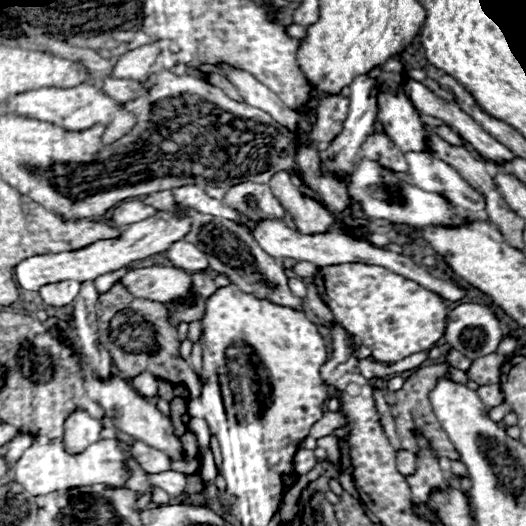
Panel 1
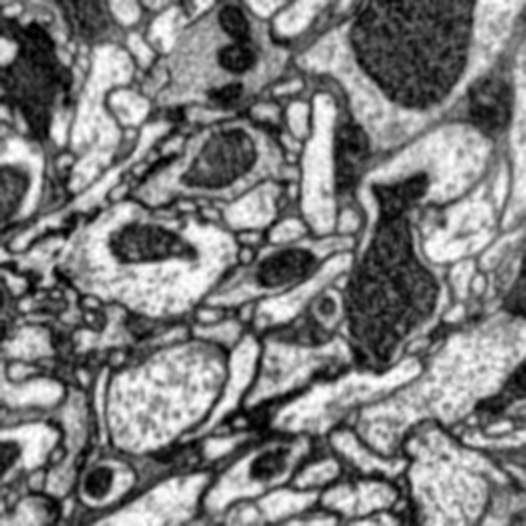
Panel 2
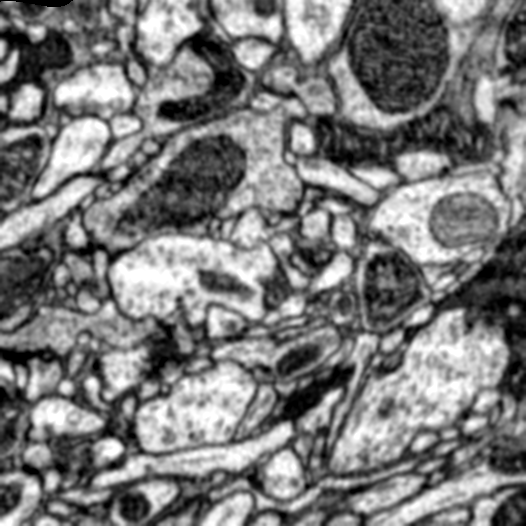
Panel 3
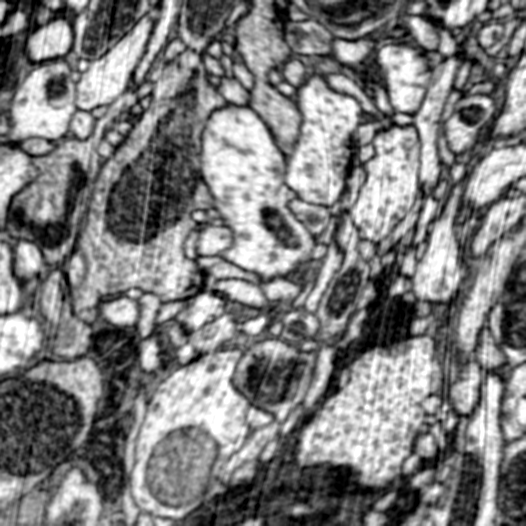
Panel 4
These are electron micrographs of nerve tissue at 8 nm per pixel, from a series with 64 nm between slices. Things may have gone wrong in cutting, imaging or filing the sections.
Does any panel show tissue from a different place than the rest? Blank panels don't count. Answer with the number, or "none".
none

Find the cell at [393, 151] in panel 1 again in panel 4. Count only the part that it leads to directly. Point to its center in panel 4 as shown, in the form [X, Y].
[440, 271]

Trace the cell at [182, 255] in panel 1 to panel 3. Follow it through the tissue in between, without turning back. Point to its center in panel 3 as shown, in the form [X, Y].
[315, 226]

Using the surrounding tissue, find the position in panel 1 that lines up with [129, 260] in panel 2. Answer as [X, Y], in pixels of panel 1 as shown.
[265, 384]

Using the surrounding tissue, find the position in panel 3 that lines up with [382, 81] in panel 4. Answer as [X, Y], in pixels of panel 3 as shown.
[87, 431]

